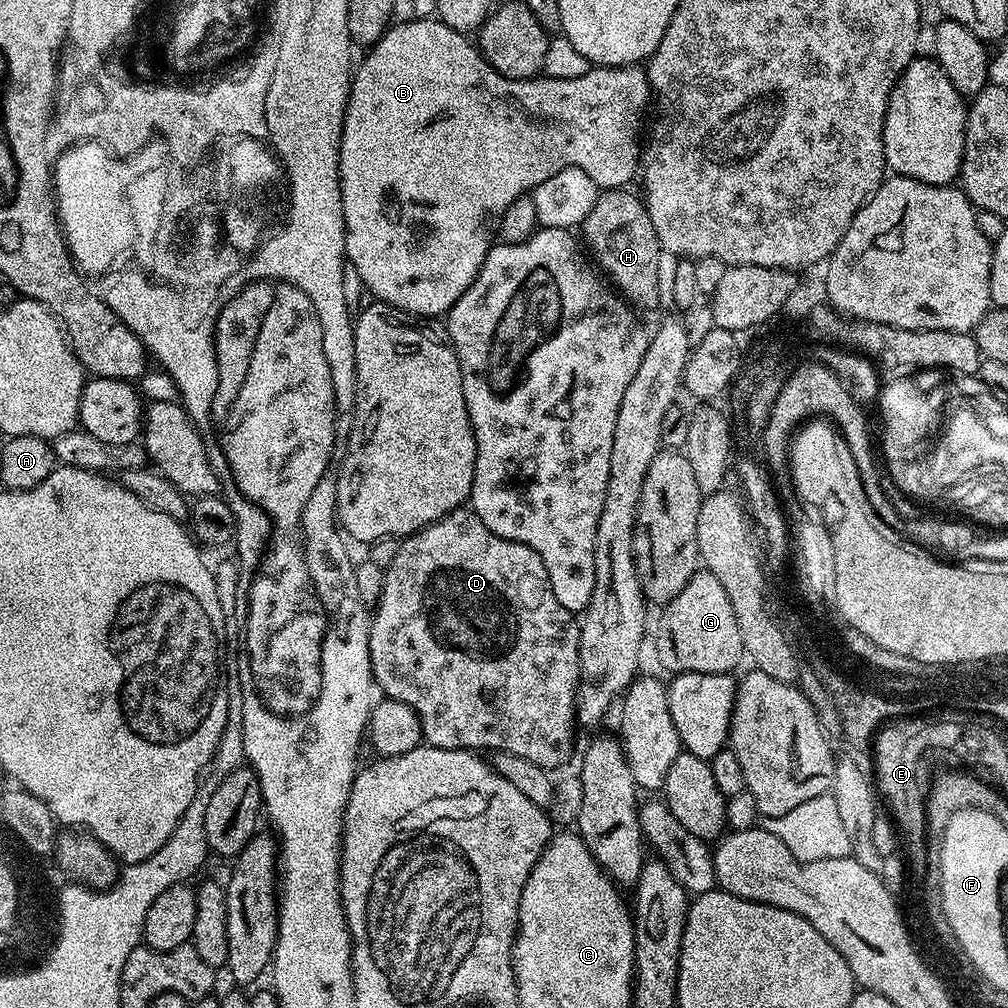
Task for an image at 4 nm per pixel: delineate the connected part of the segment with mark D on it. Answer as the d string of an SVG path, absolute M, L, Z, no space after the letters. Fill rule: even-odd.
M461 506L457 508L455 512L446 514L438 522L434 522L430 526L423 528L422 531L414 533L413 536L403 537L398 546L398 554L394 554L394 562L390 562L390 566L383 569L383 573L384 581L381 586L380 599L374 604L374 611L371 613L370 623L368 625L368 645L370 646L372 678L378 685L379 691L380 688L384 691L381 693L383 693L387 699L406 702L406 706L410 706L420 715L420 725L422 726L424 740L434 748L463 748L465 750L484 750L480 748L488 748L487 750L518 754L518 758L527 758L528 761L534 762L538 766L549 770L555 770L559 764L566 763L568 755L572 752L572 743L576 740L576 732L578 733L576 691L580 688L580 625L574 613L570 610L566 610L566 606L562 606L562 602L558 602L558 598L554 598L554 590L550 586L550 578L546 574L546 566L542 566L542 558L538 558L538 554L534 554L534 550L530 550L530 546L522 546L518 542L507 540L498 534L494 534L494 530L490 530L490 526L486 526L486 522L482 522L482 518L478 518L476 512Z

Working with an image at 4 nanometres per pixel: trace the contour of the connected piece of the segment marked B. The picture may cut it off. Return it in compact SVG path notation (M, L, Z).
M429 18L427 20L405 20L396 22L389 27L381 40L377 40L375 44L367 49L368 57L364 61L359 61L358 67L355 69L351 85L348 89L348 109L344 115L344 129L340 135L340 193L342 194L342 210L344 211L344 254L347 263L352 264L358 274L361 275L363 287L373 292L375 299L382 304L389 304L403 312L409 312L411 316L423 316L425 318L443 317L454 306L454 302L458 302L458 298L462 298L462 294L466 294L466 290L474 282L474 278L480 272L482 262L486 258L486 254L492 249L492 245L498 236L500 219L506 210L506 206L510 206L510 202L514 202L514 198L519 196L527 196L536 191L536 187L542 182L546 182L546 178L554 178L554 174L558 174L567 168L580 168L596 183L597 189L607 190L610 188L622 188L631 185L633 176L637 175L640 166L640 157L642 155L642 132L640 136L640 119L644 116L644 107L650 104L650 89L648 87L648 74L643 67L625 66L623 68L602 68L599 66L589 67L586 74L582 74L582 78L550 78L546 75L539 75L530 80L512 80L509 76L498 74L494 70L494 66L490 66L490 62L481 57L479 51L474 50L468 44L464 44L465 37L458 34L454 30L450 30L450 26L443 24L438 18Z

